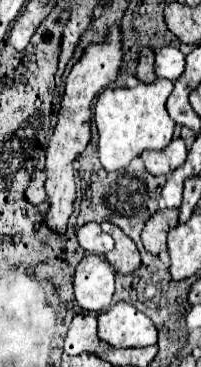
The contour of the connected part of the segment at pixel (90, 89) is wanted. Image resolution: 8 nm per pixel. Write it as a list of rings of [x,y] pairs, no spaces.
[[[113,24],[107,30],[107,38],[101,44],[89,44],[79,58],[79,62],[71,68],[67,82],[65,82],[65,94],[59,110],[59,122],[55,126],[55,132],[47,146],[47,162],[45,162],[45,190],[49,196],[49,212],[45,216],[45,222],[55,232],[63,234],[67,228],[67,220],[73,212],[73,200],[75,200],[75,178],[73,178],[73,160],[87,148],[91,140],[91,104],[93,100],[117,80],[117,74],[123,64],[123,44],[121,44],[121,26]]]

